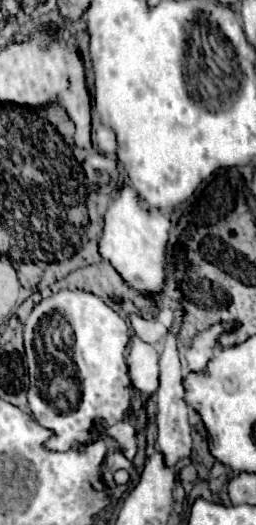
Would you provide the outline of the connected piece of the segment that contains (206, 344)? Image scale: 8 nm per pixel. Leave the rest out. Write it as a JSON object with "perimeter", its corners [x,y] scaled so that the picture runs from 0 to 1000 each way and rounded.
{"perimeter":[[[855,617],[855,621],[824,621],[824,629],[801,629],[793,636],[770,636],[746,651],[746,663],[723,667],[730,690],[738,690],[738,705],[793,705],[793,697],[809,697],[809,686],[832,674],[840,651],[855,644],[855,636],[871,629],[918,625],[918,617]]]}

